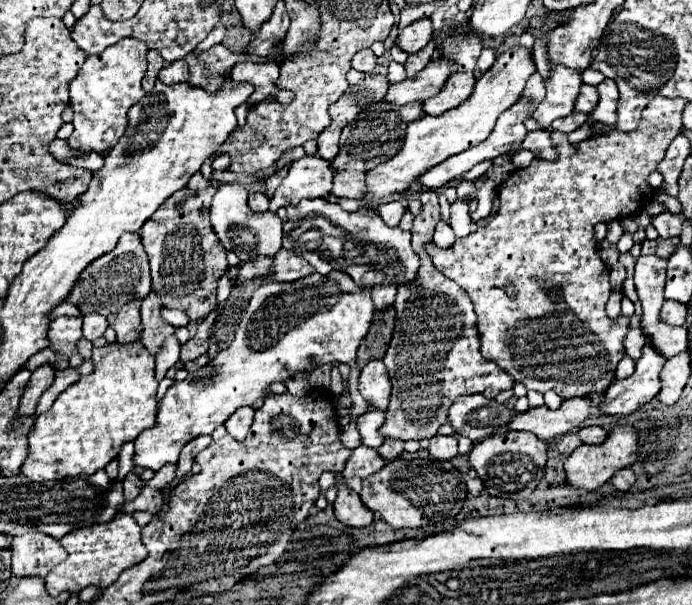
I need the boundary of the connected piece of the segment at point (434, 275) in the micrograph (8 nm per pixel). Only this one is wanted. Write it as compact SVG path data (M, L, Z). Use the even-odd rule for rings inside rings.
M435 191L419 195L423 211L415 217L411 235L413 251L419 255L419 283L415 287L399 287L395 297L395 333L383 363L389 371L393 393L387 407L387 419L379 429L383 437L393 439L431 439L437 429L447 423L447 409L459 395L483 393L487 399L511 389L515 379L497 363L483 359L479 347L479 331L475 327L475 311L469 295L451 279L441 275L431 257L423 249L433 241L433 231L439 219L439 201Z

